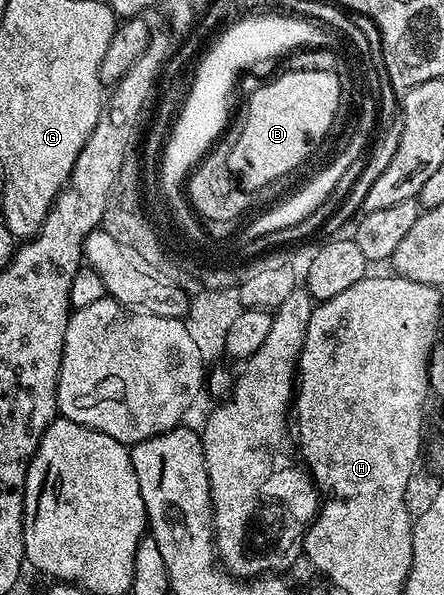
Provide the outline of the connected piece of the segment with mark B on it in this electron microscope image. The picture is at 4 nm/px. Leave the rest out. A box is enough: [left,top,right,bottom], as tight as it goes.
[230,66,339,189]

